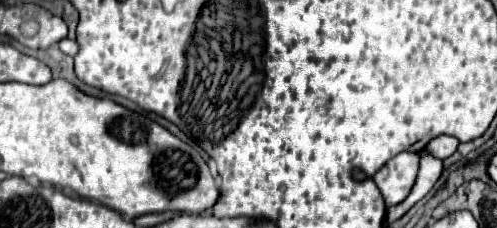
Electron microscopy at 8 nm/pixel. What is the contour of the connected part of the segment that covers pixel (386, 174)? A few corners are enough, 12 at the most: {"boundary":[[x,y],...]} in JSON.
{"boundary":[[401,152],[375,174],[387,206],[407,198],[417,154]]}

